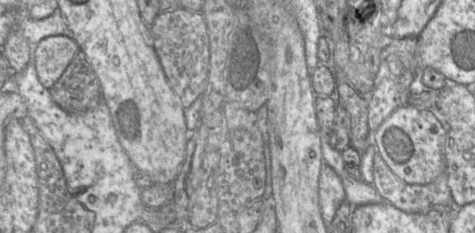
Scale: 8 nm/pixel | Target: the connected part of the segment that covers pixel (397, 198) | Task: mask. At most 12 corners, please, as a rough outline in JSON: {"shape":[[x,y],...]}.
{"shape":[[379,152],[373,186],[408,213],[456,211],[446,172],[424,185],[398,179]]}

